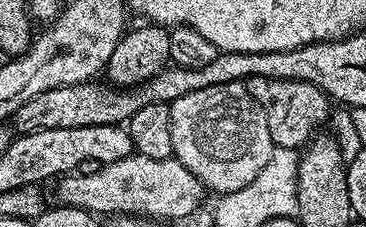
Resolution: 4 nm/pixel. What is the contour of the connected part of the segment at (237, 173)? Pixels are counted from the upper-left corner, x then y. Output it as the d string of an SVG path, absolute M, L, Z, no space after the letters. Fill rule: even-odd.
M243 82L220 83L200 91L188 91L188 95L180 95L180 99L169 102L169 107L174 158L184 163L184 167L215 195L248 187L275 149L268 131L268 119Z

